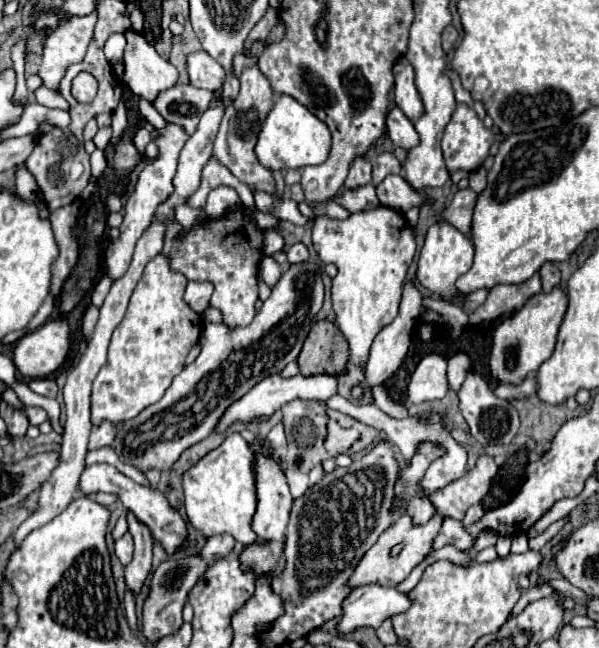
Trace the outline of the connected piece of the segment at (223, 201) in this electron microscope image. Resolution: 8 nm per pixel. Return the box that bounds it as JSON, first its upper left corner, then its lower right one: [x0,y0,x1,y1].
[205,188,241,218]

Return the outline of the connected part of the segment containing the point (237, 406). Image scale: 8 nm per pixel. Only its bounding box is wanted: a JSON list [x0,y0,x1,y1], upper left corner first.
[217,374,337,430]

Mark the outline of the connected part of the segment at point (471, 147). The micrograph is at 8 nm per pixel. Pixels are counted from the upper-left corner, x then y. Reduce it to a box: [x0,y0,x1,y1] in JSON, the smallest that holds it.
[443,104,493,170]

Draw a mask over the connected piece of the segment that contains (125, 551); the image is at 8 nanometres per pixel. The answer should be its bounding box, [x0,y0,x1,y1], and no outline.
[115,532,133,566]

